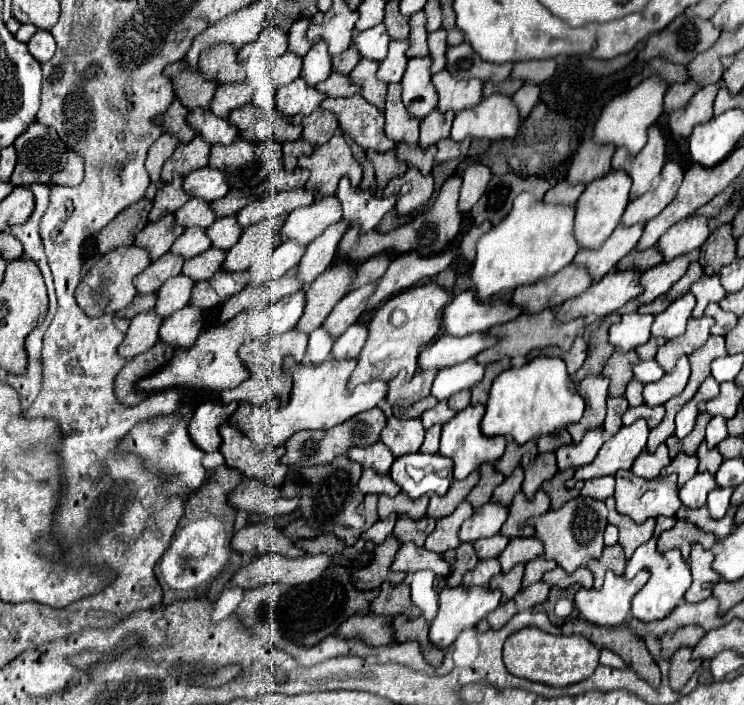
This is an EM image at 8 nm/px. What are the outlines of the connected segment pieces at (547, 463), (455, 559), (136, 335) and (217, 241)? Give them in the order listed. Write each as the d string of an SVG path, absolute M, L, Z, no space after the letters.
M544 452L538 454L534 462L526 464L526 478L522 484L522 490L526 496L534 496L534 492L540 488L540 484L548 478L552 478L558 472L556 466L556 454L554 452Z
M464 542L458 548L444 552L442 556L450 562L450 574L444 578L446 586L460 586L464 572L468 572L470 568L474 568L474 564L478 564L478 556L470 542Z
M154 310L142 312L136 318L132 318L126 338L118 348L118 354L126 360L132 360L134 356L150 350L158 340L160 324L162 324L162 316L154 314Z
M224 216L218 218L210 228L208 228L208 236L212 238L212 244L216 248L224 248L230 250L242 236L244 228L238 224L236 216Z

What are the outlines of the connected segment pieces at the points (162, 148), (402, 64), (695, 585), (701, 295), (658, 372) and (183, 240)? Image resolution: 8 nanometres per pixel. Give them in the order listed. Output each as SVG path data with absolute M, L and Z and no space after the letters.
M162 134L156 144L150 148L148 158L146 158L146 170L150 174L150 186L146 190L146 198L152 200L156 196L156 190L160 188L162 180L160 180L160 172L162 172L162 164L172 156L172 152L178 146L178 138L170 136L170 134Z
M392 40L390 42L390 52L386 56L386 60L380 62L380 70L378 70L378 80L392 84L392 82L400 82L404 72L406 72L406 48L408 48L408 40Z
M694 544L690 552L690 568L692 568L692 586L686 592L686 602L700 602L706 600L712 590L710 584L716 584L720 580L718 572L712 570L714 554L710 550L704 550L700 544Z
M704 274L698 282L692 284L690 292L696 296L696 306L694 306L694 310L692 310L692 316L694 316L694 318L704 316L704 308L706 308L710 302L720 302L720 300L726 296L726 290L722 288L718 274L712 274L712 276L706 276L706 274Z
M640 360L636 366L634 366L634 378L640 380L642 384L648 384L648 382L656 382L664 376L664 370L660 368L660 364L656 360Z
M188 228L172 246L170 252L180 254L184 258L194 258L198 252L204 252L210 248L210 238L206 236L204 228Z

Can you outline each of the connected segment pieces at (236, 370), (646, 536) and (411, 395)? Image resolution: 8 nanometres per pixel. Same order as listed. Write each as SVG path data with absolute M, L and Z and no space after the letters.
M240 312L230 322L222 322L218 326L204 330L188 350L180 350L178 354L174 354L174 358L170 360L170 364L166 364L166 368L160 368L158 372L154 372L154 376L140 380L138 388L146 392L160 392L170 388L184 388L188 392L198 390L218 392L222 388L238 386L250 376L246 364L242 364L242 358L236 354L240 344L246 342L246 318L248 312Z
M612 496L606 500L606 504L608 504L608 510L610 510L608 522L614 524L614 526L620 530L620 540L618 540L618 544L624 548L626 560L630 560L630 556L634 554L634 550L652 538L656 520L650 518L650 520L646 520L644 524L636 524L636 522L630 520L628 516L622 516L622 514L616 512L616 508L614 508L614 498L612 498Z
M422 368L416 370L416 374L408 380L406 376L402 376L402 372L390 380L388 386L388 402L392 406L412 406L414 402L422 400L424 396L430 394L430 386L434 382L436 372L422 372Z

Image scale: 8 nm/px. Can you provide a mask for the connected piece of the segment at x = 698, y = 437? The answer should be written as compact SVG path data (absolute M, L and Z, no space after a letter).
M698 420L696 430L692 432L692 436L686 436L686 438L682 438L682 440L676 440L676 444L678 444L678 452L696 454L696 448L698 448L698 446L700 446L700 442L702 442L704 426L706 426L706 420Z

